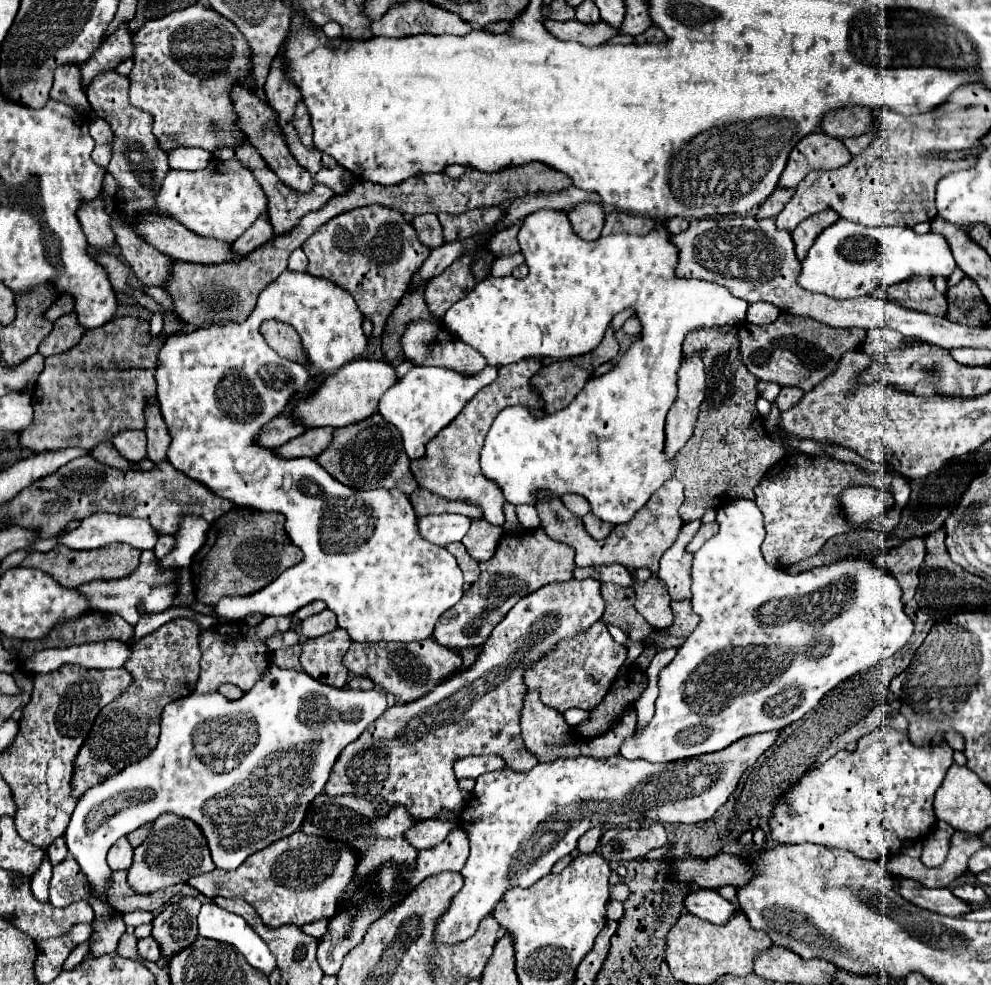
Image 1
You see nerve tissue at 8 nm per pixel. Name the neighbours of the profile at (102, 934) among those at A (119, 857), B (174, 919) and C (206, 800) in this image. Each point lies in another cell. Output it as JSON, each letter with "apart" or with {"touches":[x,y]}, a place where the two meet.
{"A":"apart","B":"apart","C":{"touches":[97,899]}}

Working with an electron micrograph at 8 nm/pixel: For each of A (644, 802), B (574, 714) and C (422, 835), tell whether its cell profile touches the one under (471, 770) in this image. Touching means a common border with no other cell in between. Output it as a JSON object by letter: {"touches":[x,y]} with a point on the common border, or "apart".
{"A":{"touches":[490,771]},"B":"apart","C":"apart"}

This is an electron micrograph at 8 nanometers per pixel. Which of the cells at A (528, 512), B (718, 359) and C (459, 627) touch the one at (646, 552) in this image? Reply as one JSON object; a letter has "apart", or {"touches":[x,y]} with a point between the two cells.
{"A":{"touches":[538,516]},"B":{"touches":[682,500]},"C":{"touches":[562,543]}}

